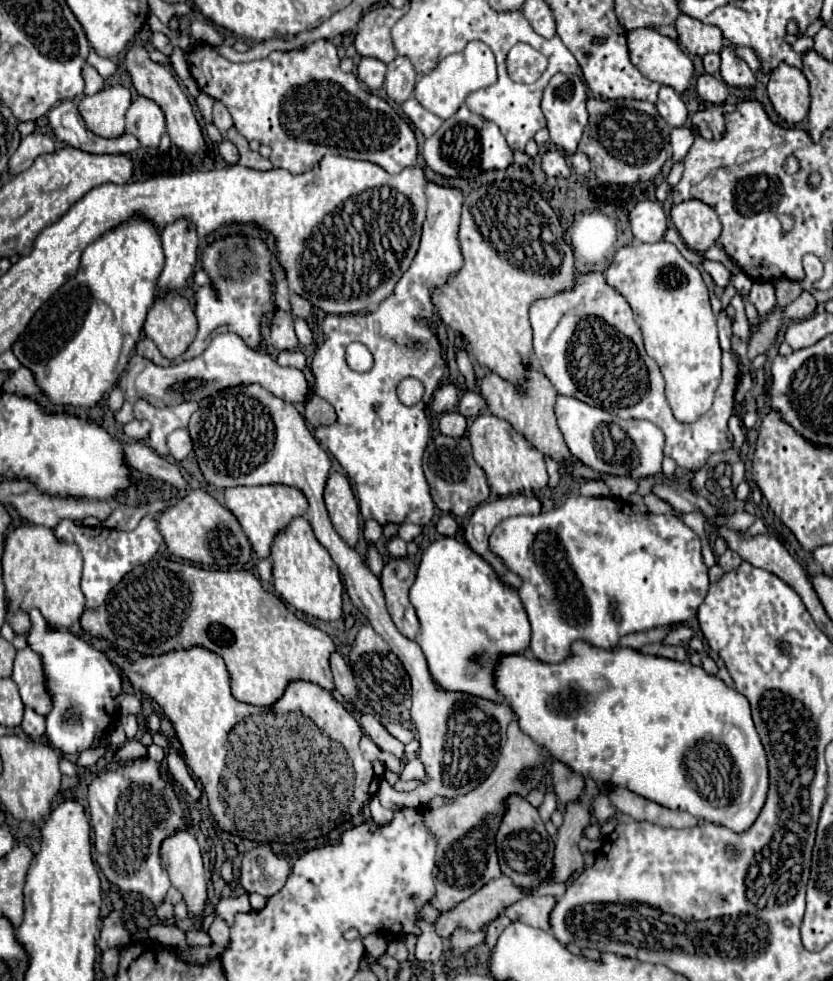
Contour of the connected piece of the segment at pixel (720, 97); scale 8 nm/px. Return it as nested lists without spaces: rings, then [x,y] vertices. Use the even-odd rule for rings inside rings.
[[[712,74],[698,76],[696,90],[702,96],[702,100],[710,104],[722,104],[728,96],[728,86],[718,76],[712,76]]]

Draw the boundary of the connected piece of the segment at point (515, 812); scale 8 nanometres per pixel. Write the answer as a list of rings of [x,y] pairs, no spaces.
[[[510,794],[506,800],[506,812],[496,832],[496,850],[502,874],[510,876],[518,886],[536,888],[542,880],[546,880],[552,868],[552,852],[554,846],[550,844],[550,836],[544,828],[544,822],[538,816],[538,810],[522,796]]]

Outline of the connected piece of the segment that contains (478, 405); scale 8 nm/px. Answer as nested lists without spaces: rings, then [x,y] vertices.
[[[464,392],[462,394],[460,404],[458,404],[458,412],[462,416],[474,418],[484,410],[488,410],[488,402],[486,402],[486,398],[482,394],[478,394],[478,392]]]

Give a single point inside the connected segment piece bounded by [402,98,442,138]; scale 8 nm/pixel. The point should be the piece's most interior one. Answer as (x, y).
(426, 122)

